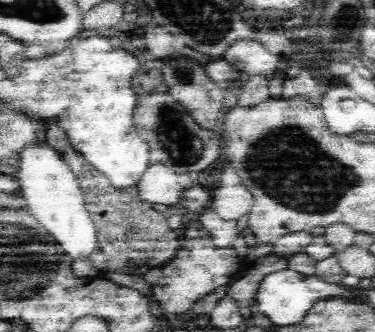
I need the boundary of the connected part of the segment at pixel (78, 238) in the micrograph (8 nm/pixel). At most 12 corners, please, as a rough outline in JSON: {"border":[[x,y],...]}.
{"border":[[52,143],[20,153],[30,215],[72,261],[98,245],[82,189]]}

